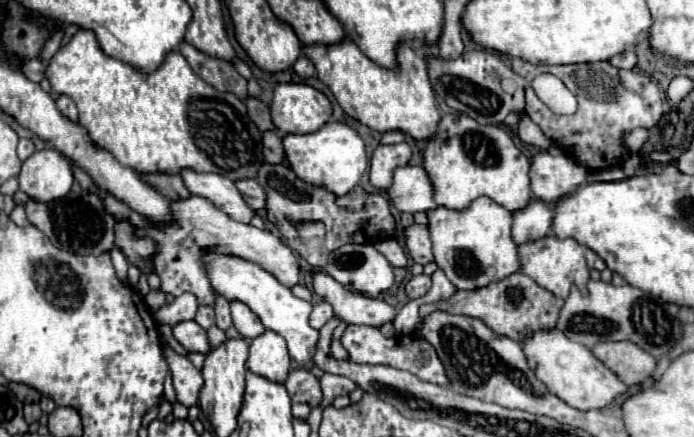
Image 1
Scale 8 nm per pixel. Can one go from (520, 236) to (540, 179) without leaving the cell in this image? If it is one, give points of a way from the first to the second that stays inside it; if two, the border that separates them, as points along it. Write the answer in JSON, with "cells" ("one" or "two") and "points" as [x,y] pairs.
{"cells":"two","points":[[535,199],[542,200],[543,202],[546,202],[551,205]]}

